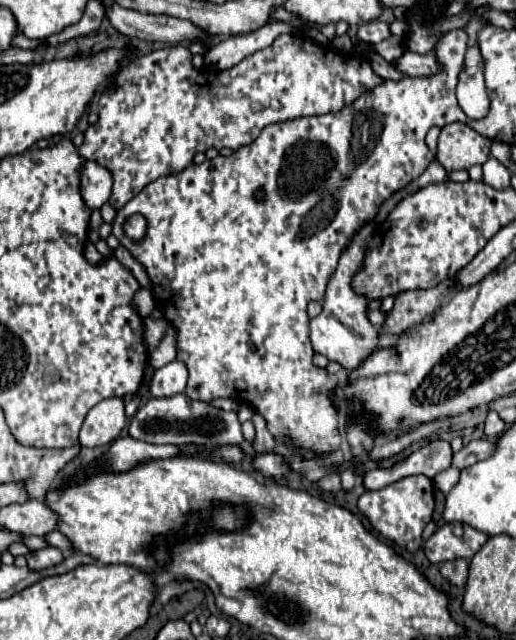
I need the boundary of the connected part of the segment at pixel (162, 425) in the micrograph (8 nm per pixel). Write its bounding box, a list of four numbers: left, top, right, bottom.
[128,392,244,448]

